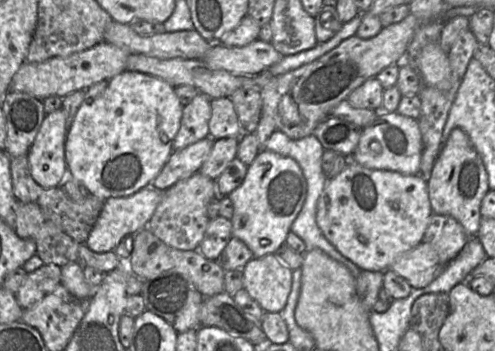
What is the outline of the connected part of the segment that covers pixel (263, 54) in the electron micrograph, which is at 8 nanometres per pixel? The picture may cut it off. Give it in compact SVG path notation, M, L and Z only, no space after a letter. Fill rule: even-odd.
M259 38L241 47L214 44L202 58L212 69L226 70L237 76L257 75L278 63L284 56Z

